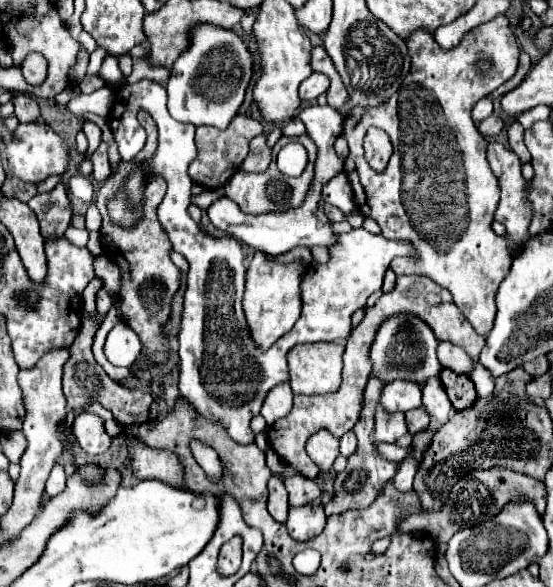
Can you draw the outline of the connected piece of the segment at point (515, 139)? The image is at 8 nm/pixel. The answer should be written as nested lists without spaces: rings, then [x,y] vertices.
[[[514,121],[514,123],[506,129],[510,149],[512,149],[512,151],[520,157],[520,161],[524,163],[524,161],[530,161],[530,153],[528,153],[528,149],[526,149],[524,141],[522,141],[522,133],[524,133],[524,129],[522,129],[522,125],[520,125],[518,121]]]

